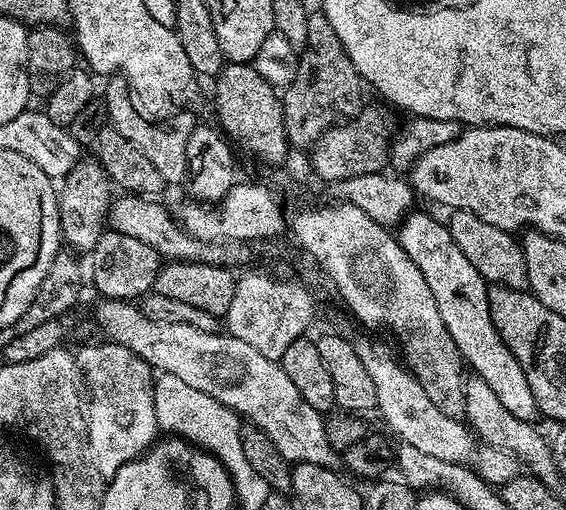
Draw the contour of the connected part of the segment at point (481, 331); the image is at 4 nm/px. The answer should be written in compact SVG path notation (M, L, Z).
M409 211L398 224L398 230L400 230L400 232L398 231L398 241L402 250L410 258L410 262L414 262L414 266L418 266L418 270L422 272L422 278L426 278L426 286L430 286L430 294L434 294L434 303L438 306L438 314L442 314L442 322L446 322L446 330L450 334L454 346L460 352L461 361L469 369L472 367L476 371L473 373L479 380L486 382L486 386L490 386L490 390L494 390L498 402L502 402L502 406L506 406L506 410L510 410L510 414L514 414L514 418L535 421L540 416L540 411L538 402L534 402L530 382L526 382L526 374L522 374L522 366L518 362L518 358L514 358L514 354L510 354L506 342L502 342L502 338L490 318L489 281L485 280L482 274L478 274L478 270L474 270L473 264L470 263L470 258L466 258L466 254L462 254L462 250L458 250L447 223L443 219L435 220L434 217L427 216L424 212L416 211Z

